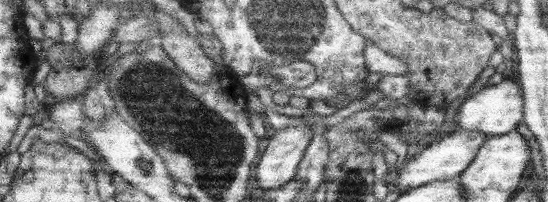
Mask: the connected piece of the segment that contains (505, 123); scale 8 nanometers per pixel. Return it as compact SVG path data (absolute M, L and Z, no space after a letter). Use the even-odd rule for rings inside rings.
M508 78L502 82L486 86L466 98L458 109L457 124L459 129L478 130L490 136L504 135L516 129L523 119L523 93L518 82Z

